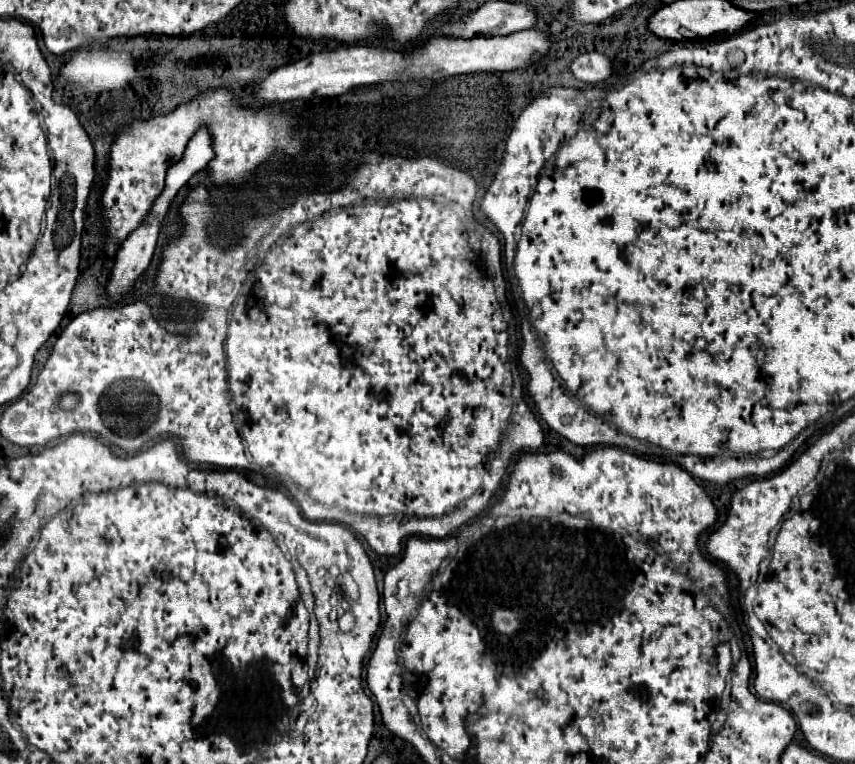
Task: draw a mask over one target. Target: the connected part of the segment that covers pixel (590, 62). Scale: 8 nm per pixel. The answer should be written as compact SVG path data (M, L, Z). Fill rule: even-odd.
M584 53L584 55L578 55L572 61L570 69L572 69L576 79L580 79L584 83L590 83L590 85L602 83L602 81L606 81L612 75L612 63L602 53Z

